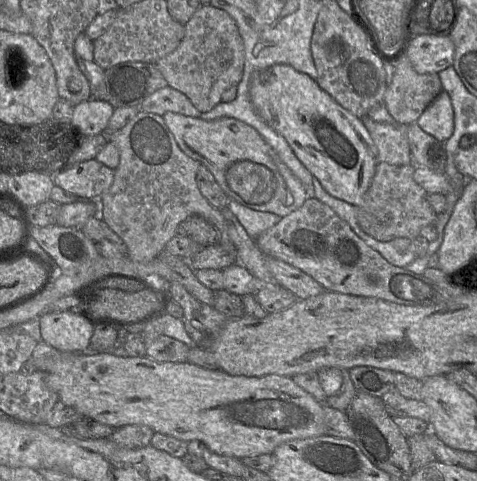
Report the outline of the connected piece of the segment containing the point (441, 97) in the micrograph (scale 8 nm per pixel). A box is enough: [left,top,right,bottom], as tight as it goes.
[416,90,454,142]

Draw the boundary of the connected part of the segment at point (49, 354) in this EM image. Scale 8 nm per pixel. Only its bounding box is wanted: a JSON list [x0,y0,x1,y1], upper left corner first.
[32,340,325,459]

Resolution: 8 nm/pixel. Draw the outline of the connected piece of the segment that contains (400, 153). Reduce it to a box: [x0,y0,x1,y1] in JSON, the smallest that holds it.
[361,116,412,166]

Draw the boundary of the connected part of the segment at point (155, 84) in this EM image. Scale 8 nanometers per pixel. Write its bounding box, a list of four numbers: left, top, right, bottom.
[93,62,167,107]

